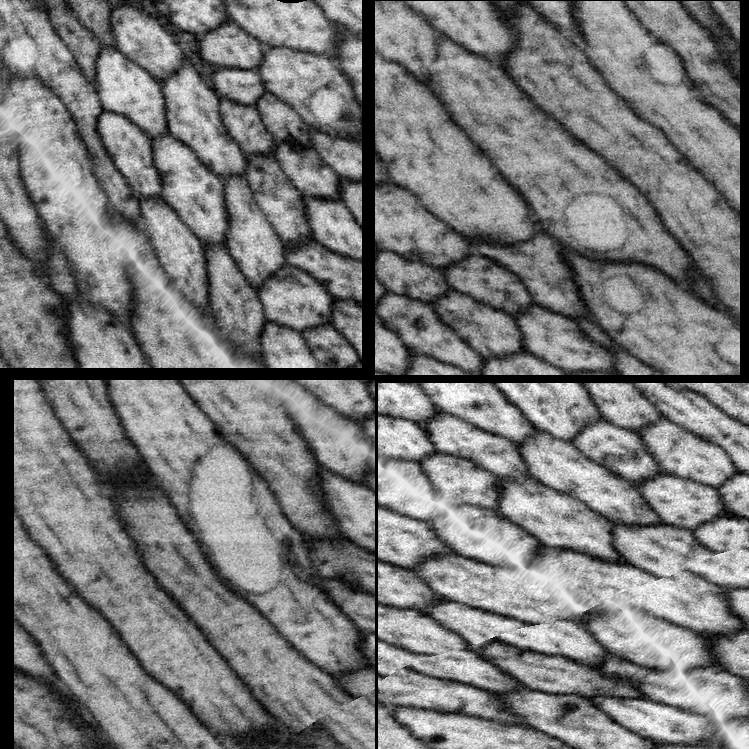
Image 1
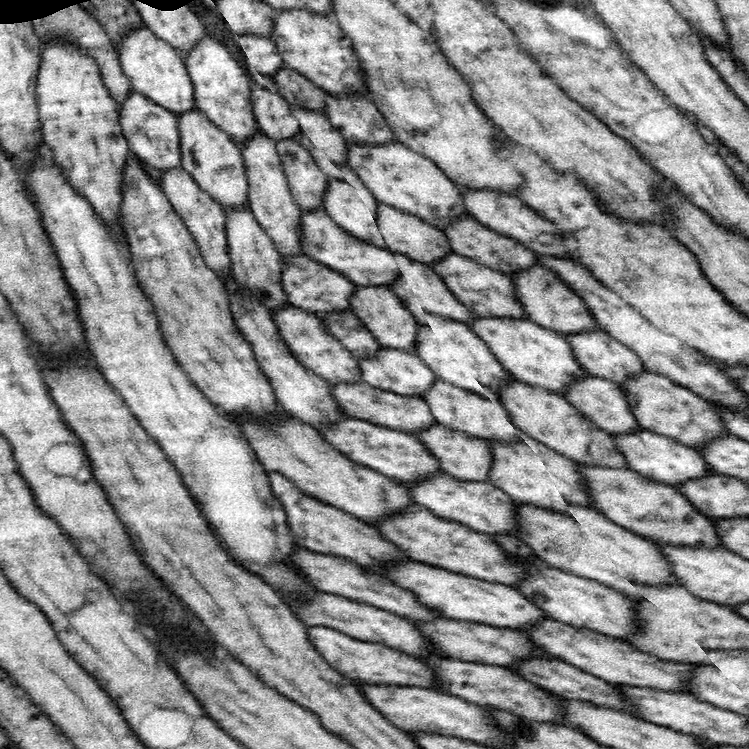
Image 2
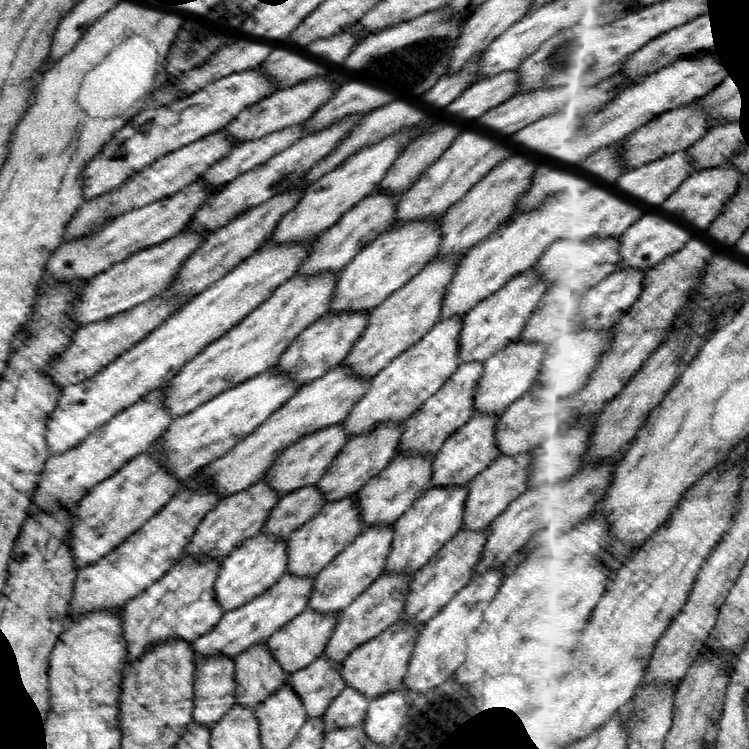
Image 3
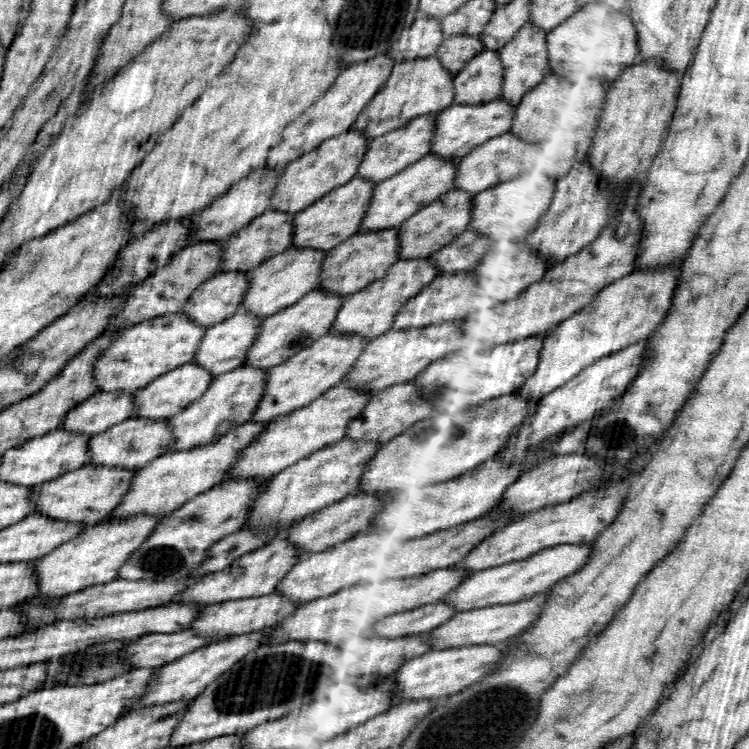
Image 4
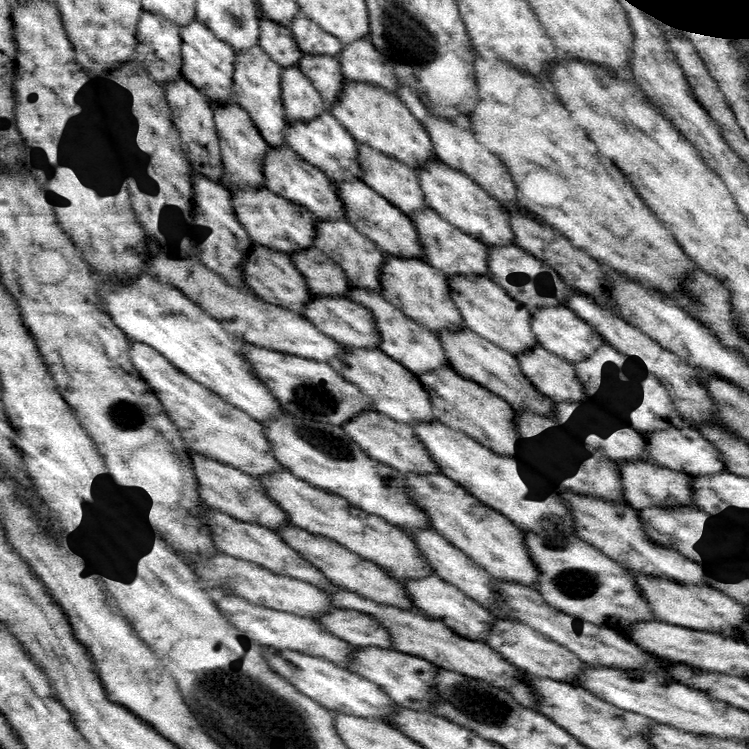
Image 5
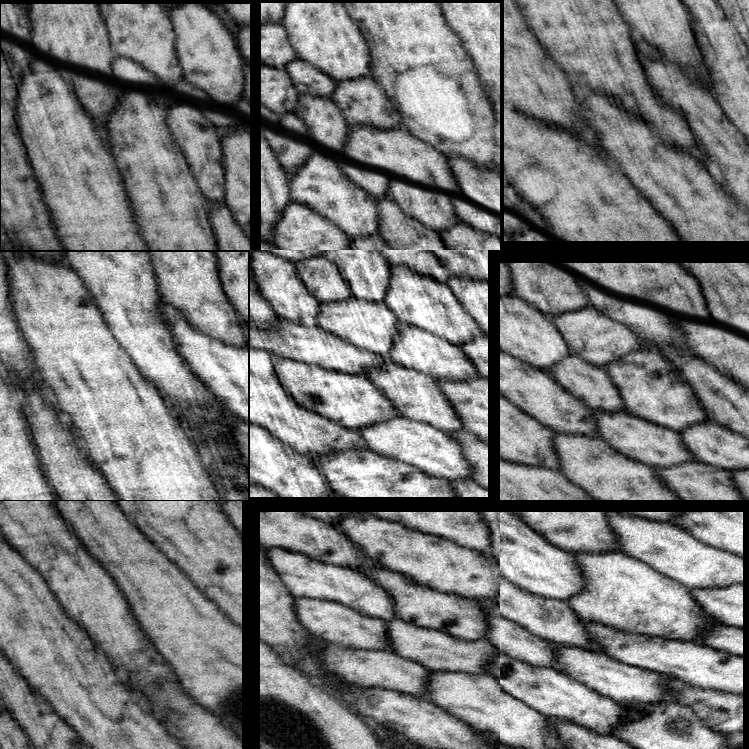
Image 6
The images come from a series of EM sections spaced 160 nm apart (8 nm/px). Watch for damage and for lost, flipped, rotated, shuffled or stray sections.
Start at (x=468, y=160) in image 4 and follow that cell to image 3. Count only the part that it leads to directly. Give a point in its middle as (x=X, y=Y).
(x=242, y=627)

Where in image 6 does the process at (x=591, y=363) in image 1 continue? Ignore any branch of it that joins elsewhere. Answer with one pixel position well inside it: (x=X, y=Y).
(x=547, y=283)

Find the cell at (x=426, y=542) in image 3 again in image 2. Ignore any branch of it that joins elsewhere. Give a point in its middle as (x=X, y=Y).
(x=491, y=295)

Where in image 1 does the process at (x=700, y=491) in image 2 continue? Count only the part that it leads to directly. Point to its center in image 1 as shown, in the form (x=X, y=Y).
(x=740, y=539)

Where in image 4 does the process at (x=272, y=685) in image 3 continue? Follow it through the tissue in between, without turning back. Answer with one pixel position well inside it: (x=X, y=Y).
(x=536, y=119)

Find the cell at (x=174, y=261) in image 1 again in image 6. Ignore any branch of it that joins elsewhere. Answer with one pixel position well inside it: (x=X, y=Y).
(x=199, y=141)

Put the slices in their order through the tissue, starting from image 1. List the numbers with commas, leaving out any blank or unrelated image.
1, 2, 6, 5, 4, 3

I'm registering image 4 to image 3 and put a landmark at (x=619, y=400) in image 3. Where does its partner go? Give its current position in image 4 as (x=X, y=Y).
(x=145, y=293)

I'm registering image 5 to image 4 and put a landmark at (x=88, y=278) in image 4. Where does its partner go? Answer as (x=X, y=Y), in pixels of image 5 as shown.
(x=668, y=303)

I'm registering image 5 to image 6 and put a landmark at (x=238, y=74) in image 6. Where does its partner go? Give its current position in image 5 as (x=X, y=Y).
(x=264, y=45)

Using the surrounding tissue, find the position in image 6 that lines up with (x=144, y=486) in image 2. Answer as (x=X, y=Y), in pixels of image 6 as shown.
(x=142, y=448)

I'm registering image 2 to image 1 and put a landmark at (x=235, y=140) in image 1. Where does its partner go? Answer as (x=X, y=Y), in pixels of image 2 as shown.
(x=277, y=142)

